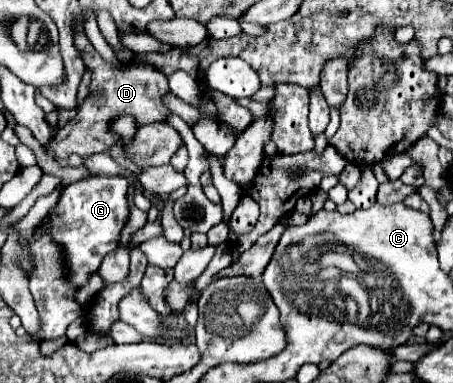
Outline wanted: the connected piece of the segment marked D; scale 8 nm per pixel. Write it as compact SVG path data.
M74 25L74 45L78 51L82 51L84 65L86 65L86 69L92 71L92 79L90 79L90 87L88 87L88 97L82 101L76 119L70 121L68 125L64 125L62 129L58 129L58 133L54 135L54 141L50 141L50 149L46 149L54 159L66 161L72 153L76 153L80 157L90 157L94 153L108 151L112 145L118 143L118 135L112 133L112 129L110 129L110 125L118 117L130 115L136 125L168 121L172 111L162 101L164 95L170 93L166 75L162 75L156 67L152 67L148 63L140 65L138 61L134 61L134 63L128 61L128 63L114 65L114 63L102 59L100 53L88 41L82 25Z

